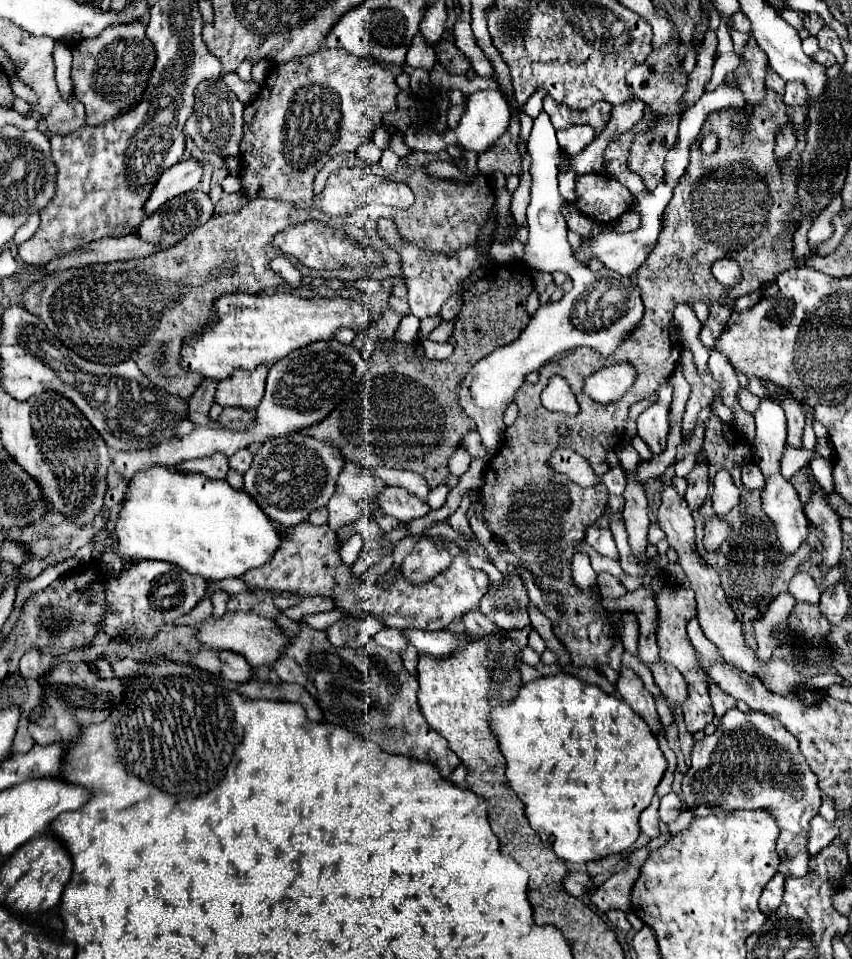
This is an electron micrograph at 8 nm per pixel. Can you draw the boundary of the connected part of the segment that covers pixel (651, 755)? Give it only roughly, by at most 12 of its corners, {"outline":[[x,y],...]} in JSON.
{"outline":[[572,674],[522,684],[490,728],[558,858],[624,852],[666,758]]}

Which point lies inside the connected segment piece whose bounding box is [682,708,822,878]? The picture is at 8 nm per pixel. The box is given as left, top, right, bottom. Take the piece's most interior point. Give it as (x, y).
(751, 761)

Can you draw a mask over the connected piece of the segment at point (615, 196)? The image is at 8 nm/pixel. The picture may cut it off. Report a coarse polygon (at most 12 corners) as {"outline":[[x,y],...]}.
{"outline":[[604,174],[576,178],[576,208],[614,222],[634,196]]}

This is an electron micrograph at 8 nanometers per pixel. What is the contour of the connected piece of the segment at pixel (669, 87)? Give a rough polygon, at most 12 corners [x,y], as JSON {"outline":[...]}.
{"outline":[[672,40],[626,74],[658,122],[634,138],[628,162],[654,190],[674,146],[688,76]]}

